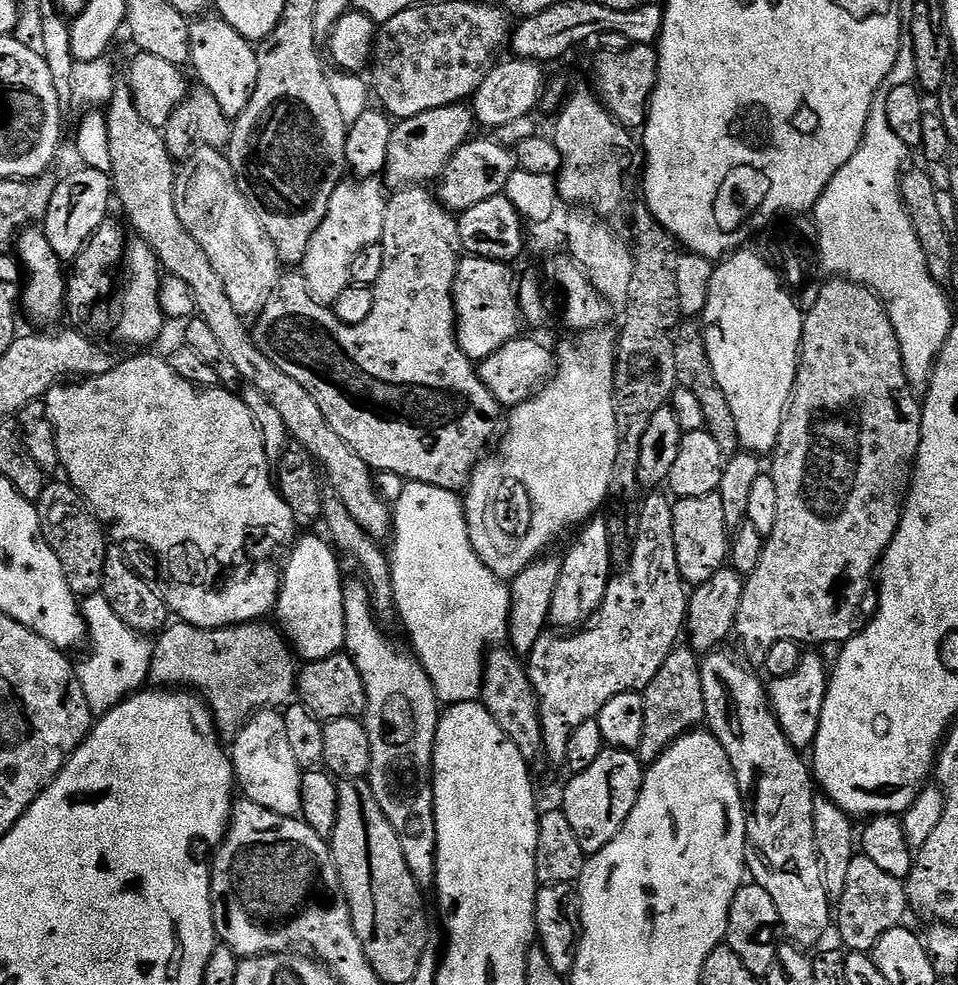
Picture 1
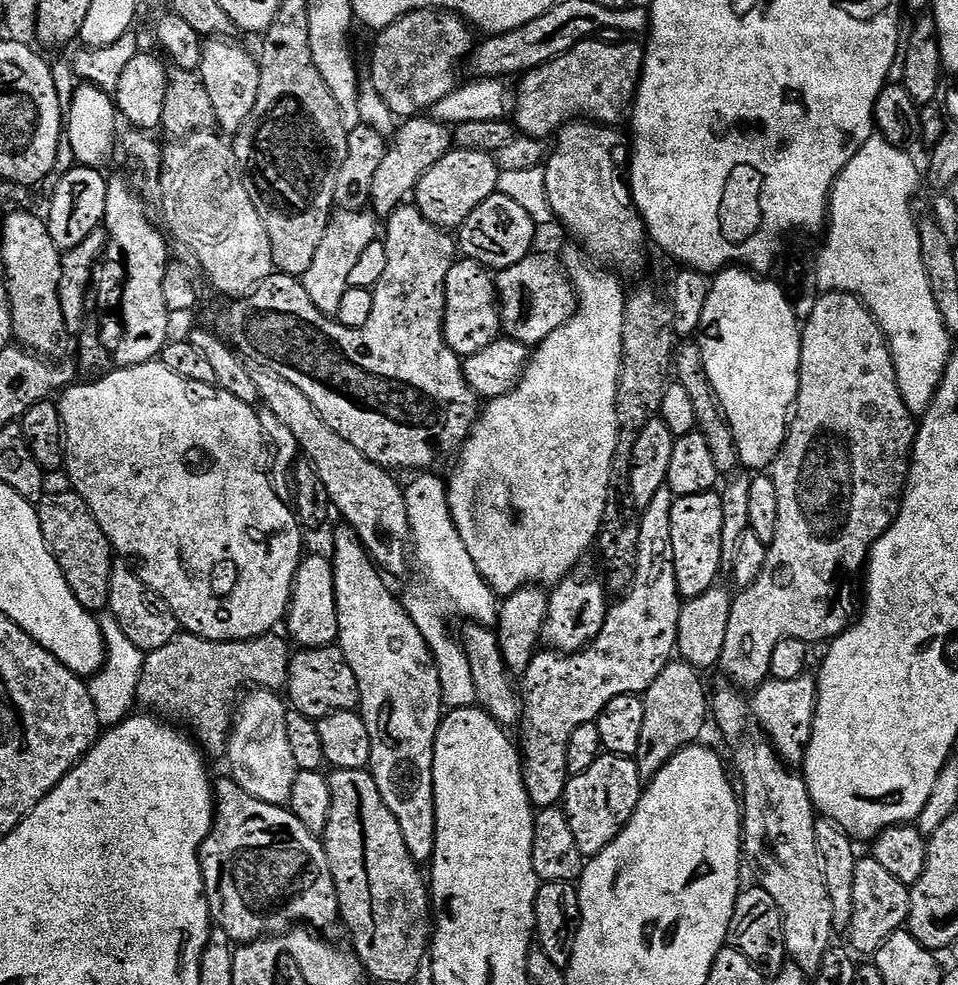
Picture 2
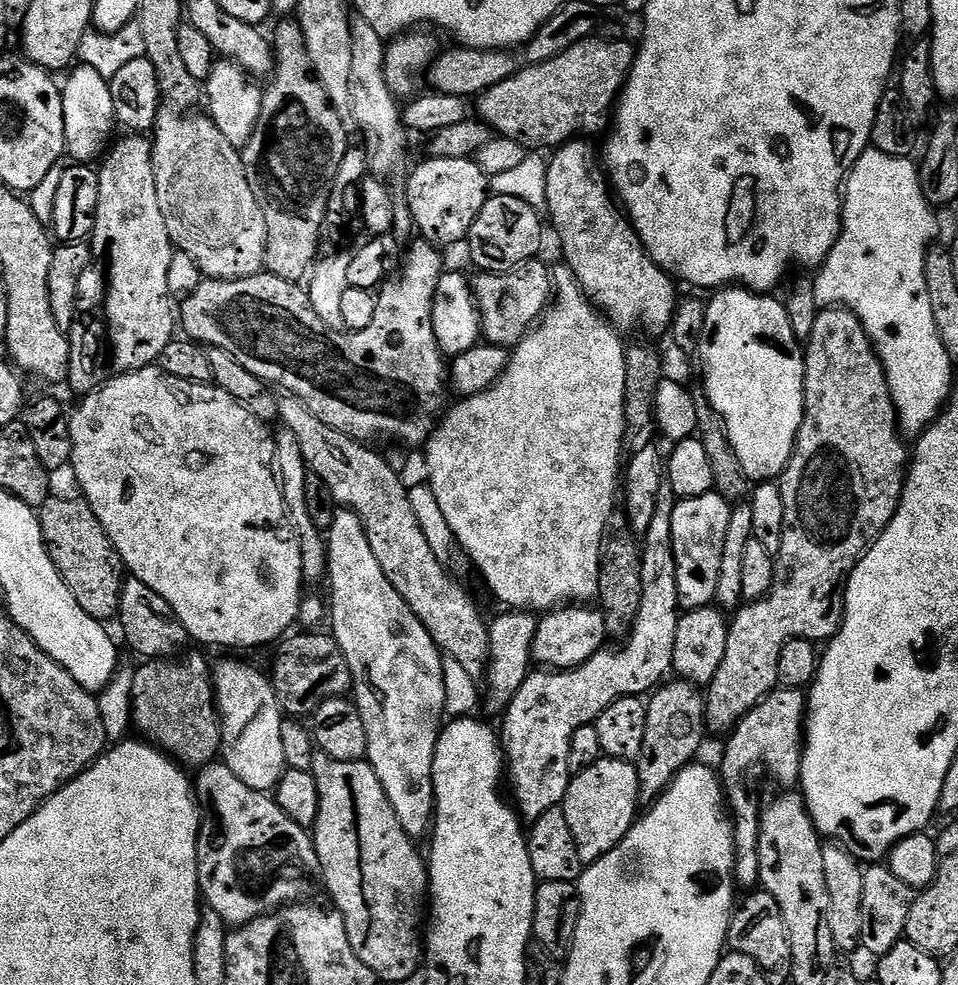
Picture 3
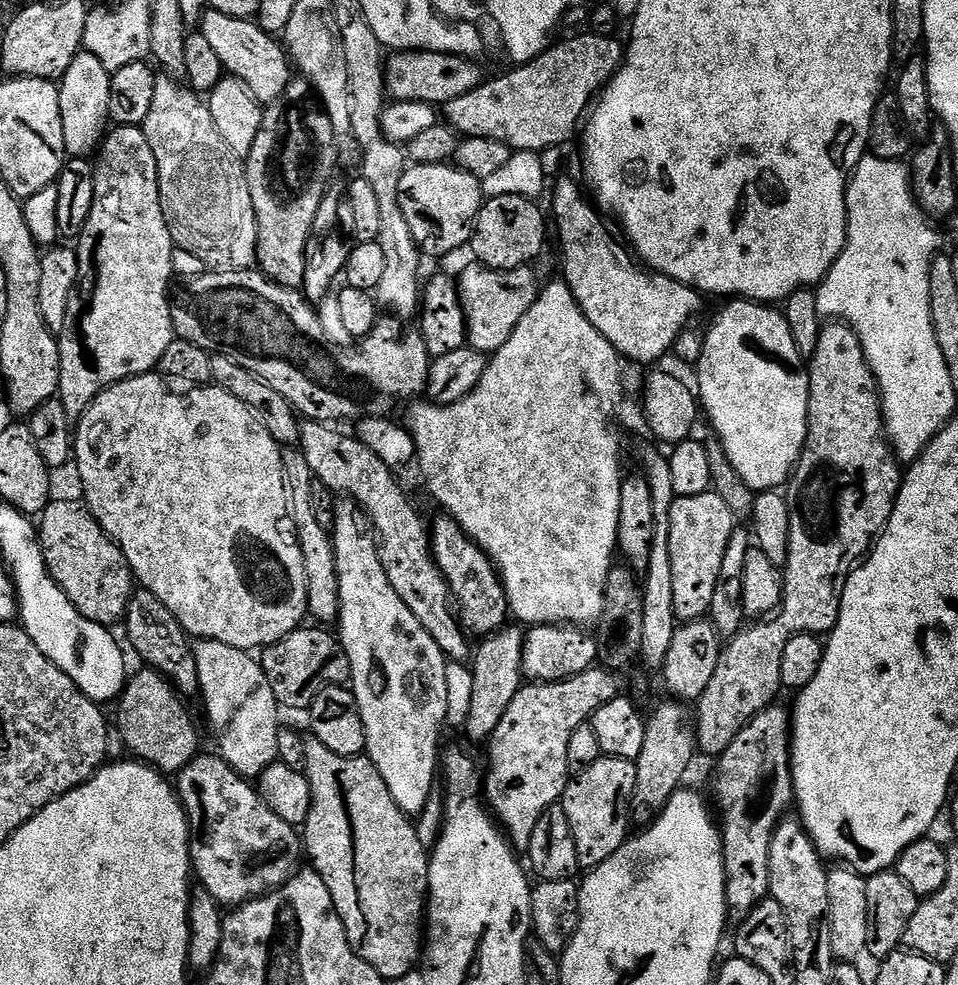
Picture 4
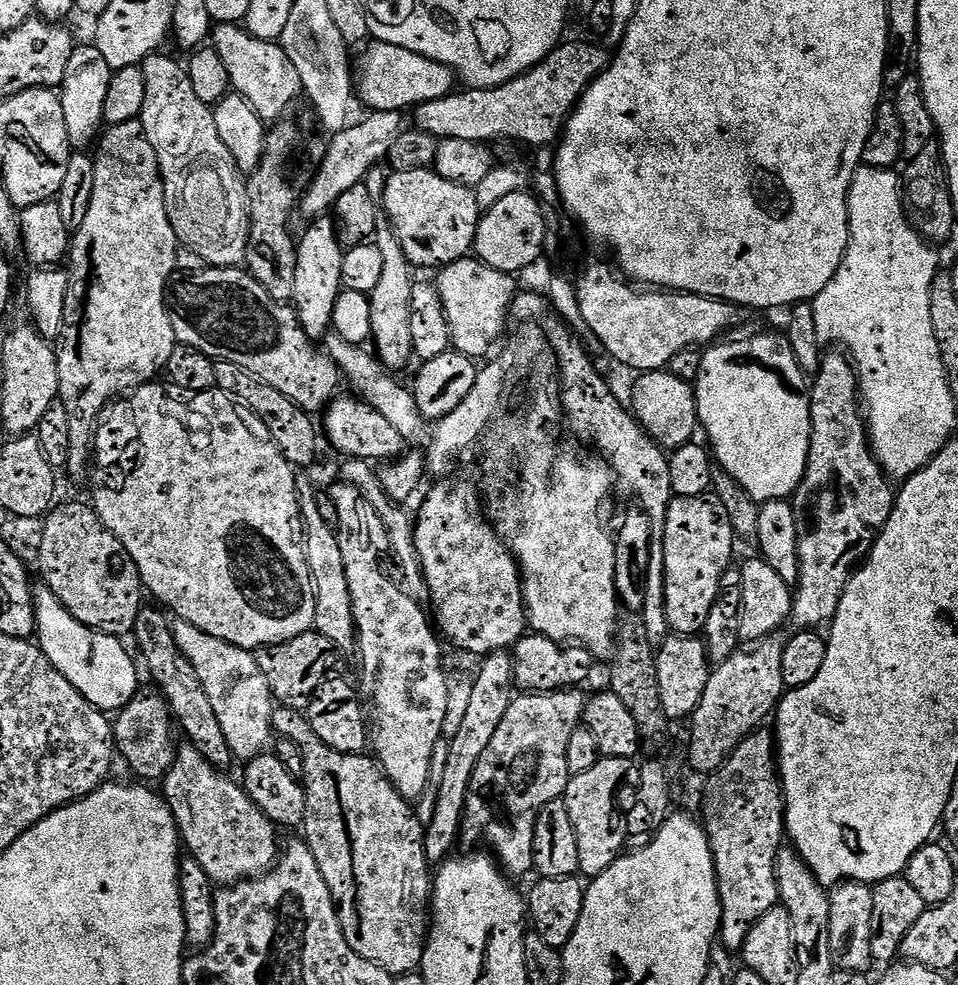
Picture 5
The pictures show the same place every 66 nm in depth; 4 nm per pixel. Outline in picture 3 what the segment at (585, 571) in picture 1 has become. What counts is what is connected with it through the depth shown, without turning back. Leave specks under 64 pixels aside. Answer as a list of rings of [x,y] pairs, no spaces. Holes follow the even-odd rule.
[[[561,606],[541,615],[536,622],[533,661],[541,669],[568,672],[571,668],[580,668],[594,654],[605,647],[604,640],[609,639],[604,625],[604,613],[596,606]]]

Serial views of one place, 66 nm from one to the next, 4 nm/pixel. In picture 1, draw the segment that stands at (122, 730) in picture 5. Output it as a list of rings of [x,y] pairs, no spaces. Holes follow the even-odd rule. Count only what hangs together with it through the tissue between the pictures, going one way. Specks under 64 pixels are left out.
[[[183,622],[169,623],[164,631],[155,637],[152,645],[147,683],[152,686],[201,688],[196,690],[206,697],[206,703],[216,722],[216,732],[221,741],[231,742],[244,729],[245,722],[254,713],[268,709],[283,709],[298,692],[297,657],[279,627],[275,623],[268,623],[236,624],[232,628],[199,628]]]

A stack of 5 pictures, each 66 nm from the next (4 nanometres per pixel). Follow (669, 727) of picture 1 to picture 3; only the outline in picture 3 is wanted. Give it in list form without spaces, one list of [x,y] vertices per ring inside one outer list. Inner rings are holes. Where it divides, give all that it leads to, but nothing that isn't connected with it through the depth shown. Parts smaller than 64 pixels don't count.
[[[669,679],[647,697],[646,703],[646,738],[642,738],[642,754],[638,754],[634,762],[640,804],[644,806],[661,799],[662,794],[671,789],[673,778],[695,761],[692,759],[699,754],[706,733],[705,697],[699,687],[689,684],[687,680]]]

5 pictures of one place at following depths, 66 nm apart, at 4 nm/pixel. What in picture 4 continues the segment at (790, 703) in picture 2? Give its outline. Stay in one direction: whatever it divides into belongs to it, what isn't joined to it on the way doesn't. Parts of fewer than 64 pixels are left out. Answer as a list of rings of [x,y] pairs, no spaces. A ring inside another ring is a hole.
[[[774,702],[766,710],[762,710],[749,722],[745,728],[738,730],[734,742],[726,746],[726,750],[720,753],[716,768],[716,808],[720,811],[720,820],[718,816],[718,831],[720,834],[720,850],[724,858],[724,869],[726,870],[726,898],[728,899],[728,910],[733,917],[743,918],[748,913],[754,911],[763,900],[769,899],[770,893],[768,883],[770,882],[770,842],[777,824],[780,823],[785,815],[784,807],[791,805],[794,800],[792,790],[792,754],[790,751],[790,737],[792,734],[792,718],[787,707],[779,708],[779,703]]]

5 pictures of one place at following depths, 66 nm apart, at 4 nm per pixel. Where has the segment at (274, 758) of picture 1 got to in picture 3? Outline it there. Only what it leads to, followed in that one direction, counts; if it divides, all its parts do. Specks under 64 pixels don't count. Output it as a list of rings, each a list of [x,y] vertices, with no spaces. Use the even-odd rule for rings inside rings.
[[[220,660],[214,664],[214,691],[216,694],[216,710],[220,713],[220,729],[222,730],[222,742],[220,750],[222,762],[246,786],[250,786],[259,792],[271,793],[279,784],[288,768],[286,754],[282,752],[282,722],[285,720],[285,713],[282,711],[276,692],[272,688],[271,679],[264,676],[256,668],[243,664],[240,660]]]

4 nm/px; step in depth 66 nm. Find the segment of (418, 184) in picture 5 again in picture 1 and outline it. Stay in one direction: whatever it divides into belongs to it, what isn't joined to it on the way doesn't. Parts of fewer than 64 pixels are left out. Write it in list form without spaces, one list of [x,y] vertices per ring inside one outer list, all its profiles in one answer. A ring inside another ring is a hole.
[[[473,138],[457,150],[454,158],[450,158],[435,185],[434,195],[449,212],[459,214],[470,210],[470,206],[478,206],[478,202],[486,202],[486,198],[501,195],[507,186],[507,179],[516,169],[513,149],[502,146],[494,138]]]

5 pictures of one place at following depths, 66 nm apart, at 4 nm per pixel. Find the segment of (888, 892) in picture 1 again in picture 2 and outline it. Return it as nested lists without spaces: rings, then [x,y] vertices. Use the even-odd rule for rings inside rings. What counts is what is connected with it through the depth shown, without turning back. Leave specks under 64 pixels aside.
[[[871,858],[857,859],[854,866],[854,906],[846,929],[847,947],[853,953],[875,954],[882,942],[890,938],[890,934],[901,931],[907,925],[909,910],[909,885],[898,882],[898,878],[894,878],[894,874],[887,872],[878,861]]]

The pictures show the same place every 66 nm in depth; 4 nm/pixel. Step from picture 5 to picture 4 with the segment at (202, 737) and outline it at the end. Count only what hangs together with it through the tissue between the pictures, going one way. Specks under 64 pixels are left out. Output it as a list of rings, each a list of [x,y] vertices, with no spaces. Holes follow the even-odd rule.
[[[143,590],[133,591],[122,628],[128,631],[128,640],[132,643],[133,650],[144,659],[143,663],[156,672],[161,672],[179,690],[181,696],[192,698],[192,695],[195,697],[199,693],[198,666],[192,653],[193,641],[178,618],[174,618],[174,614],[170,614],[170,610],[162,606],[161,600],[154,598],[154,594]]]

